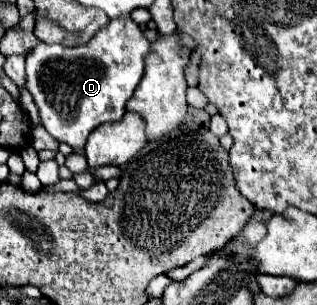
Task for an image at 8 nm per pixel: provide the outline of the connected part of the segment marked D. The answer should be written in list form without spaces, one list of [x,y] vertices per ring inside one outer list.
[[[130,16],[110,20],[108,26],[98,30],[92,40],[82,46],[38,42],[38,46],[34,46],[34,50],[26,56],[26,88],[34,96],[44,128],[58,142],[66,142],[74,148],[74,152],[80,152],[94,128],[106,122],[118,122],[124,116],[126,102],[132,98],[138,82],[144,76],[146,54],[150,54],[150,40]]]

